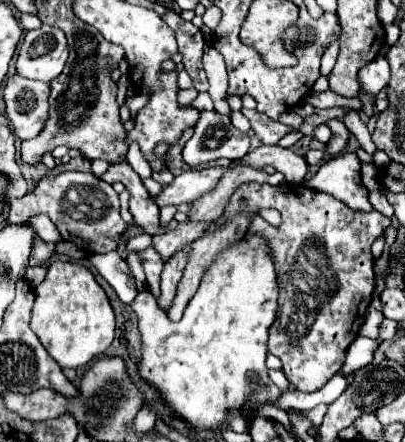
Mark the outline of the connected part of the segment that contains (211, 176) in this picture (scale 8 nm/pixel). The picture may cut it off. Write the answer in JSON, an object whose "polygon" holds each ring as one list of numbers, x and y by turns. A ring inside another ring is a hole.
{"polygon":[[206,168,206,170,190,170,180,176,174,176,172,184,164,186,162,192,153,196,155,203,162,206,180,206,200,198,204,192,212,190,226,168]]}

